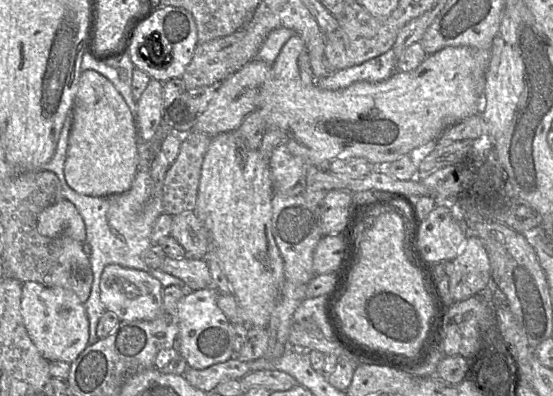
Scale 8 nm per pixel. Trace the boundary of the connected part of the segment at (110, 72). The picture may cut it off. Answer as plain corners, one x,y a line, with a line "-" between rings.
86,51
82,56
82,70
93,70
107,78
116,90
121,94
126,104
128,105
134,120
137,116
137,101
134,99
131,91
132,71
136,69
132,63
129,54
126,54
119,59
116,66
109,66
107,63
102,63
95,60

